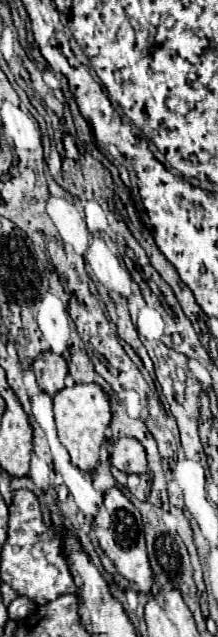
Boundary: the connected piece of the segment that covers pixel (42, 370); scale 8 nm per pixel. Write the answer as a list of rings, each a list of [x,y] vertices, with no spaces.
[[[45,351],[35,357],[33,371],[37,375],[37,385],[49,393],[55,395],[65,387],[65,375],[67,375],[67,361],[61,355],[55,355],[53,351]]]

